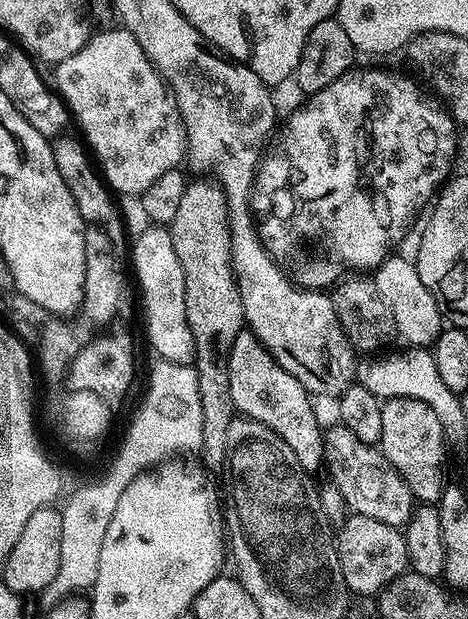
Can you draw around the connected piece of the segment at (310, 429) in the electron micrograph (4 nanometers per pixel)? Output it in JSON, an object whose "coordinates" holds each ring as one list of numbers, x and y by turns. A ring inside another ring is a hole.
{"coordinates":[[245,329,234,337,234,349,230,349,230,397,232,406,243,418,253,419,266,429,274,429,298,457,298,465,309,473,325,466,324,431,320,419,312,408,313,396,302,386,258,341,258,337]]}

